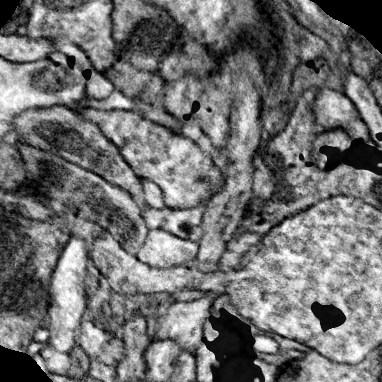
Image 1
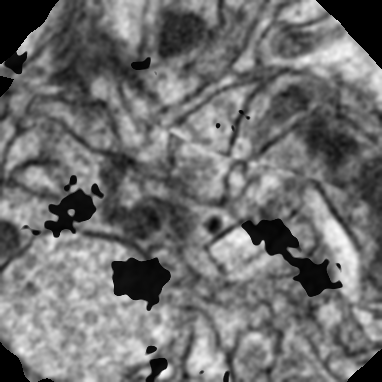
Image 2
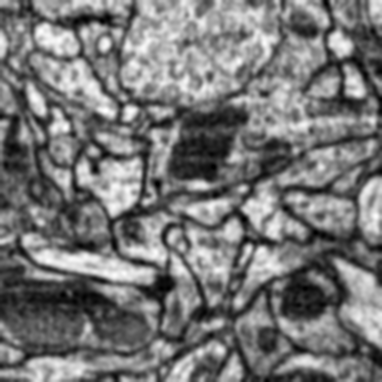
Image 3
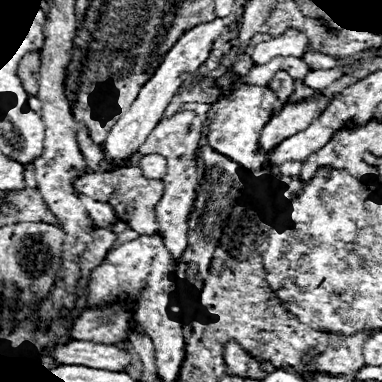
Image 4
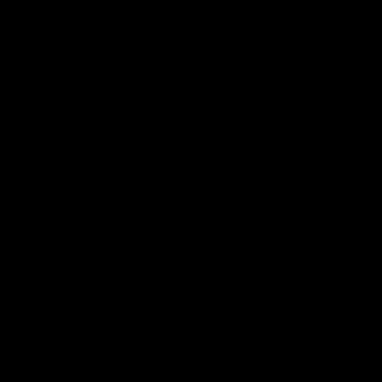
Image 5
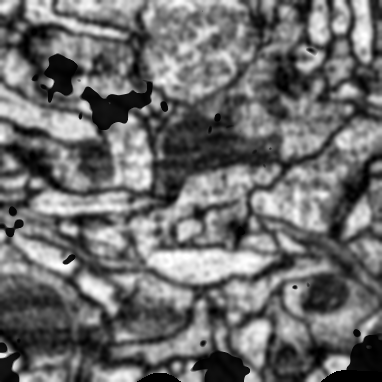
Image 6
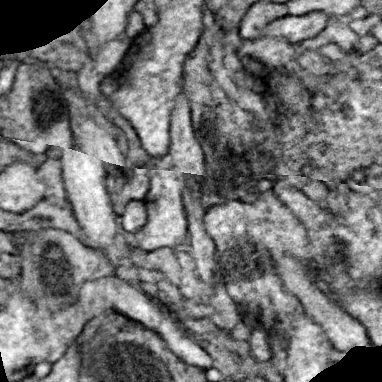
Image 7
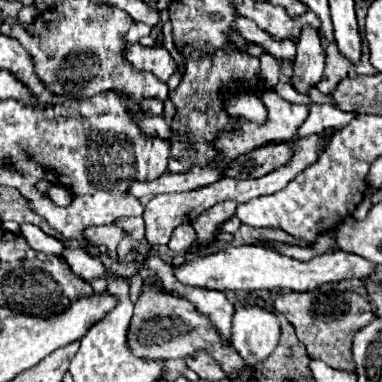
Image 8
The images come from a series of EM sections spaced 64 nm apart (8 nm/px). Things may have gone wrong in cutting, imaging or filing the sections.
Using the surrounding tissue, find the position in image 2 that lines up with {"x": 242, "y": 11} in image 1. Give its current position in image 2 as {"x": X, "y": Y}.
{"x": 95, "y": 39}

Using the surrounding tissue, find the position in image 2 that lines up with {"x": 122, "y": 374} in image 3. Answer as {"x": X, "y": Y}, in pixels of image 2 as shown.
{"x": 367, "y": 109}

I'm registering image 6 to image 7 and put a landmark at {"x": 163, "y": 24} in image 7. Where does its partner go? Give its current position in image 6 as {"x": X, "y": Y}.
{"x": 369, "y": 156}

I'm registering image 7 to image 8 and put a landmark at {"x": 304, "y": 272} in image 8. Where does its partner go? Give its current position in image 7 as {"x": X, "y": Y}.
{"x": 87, "y": 116}

